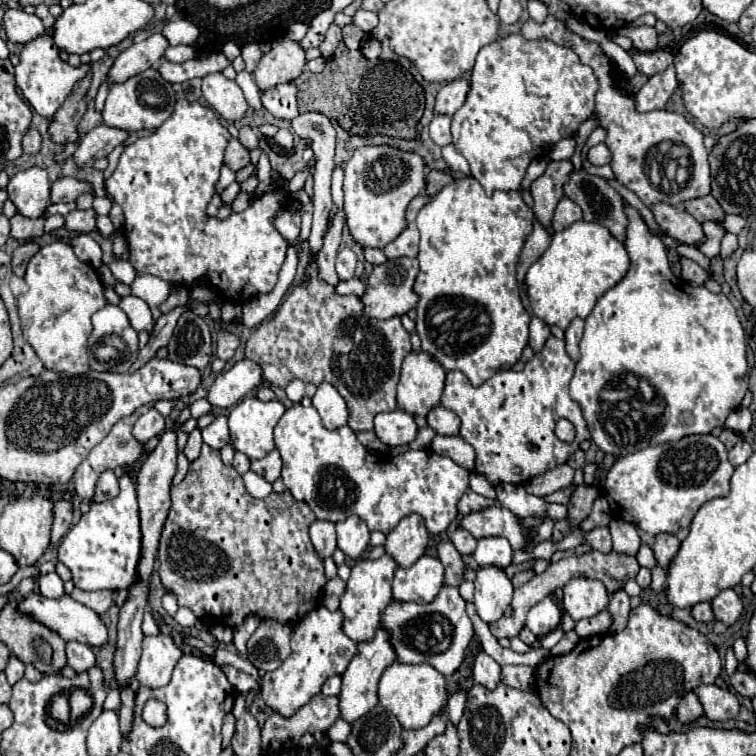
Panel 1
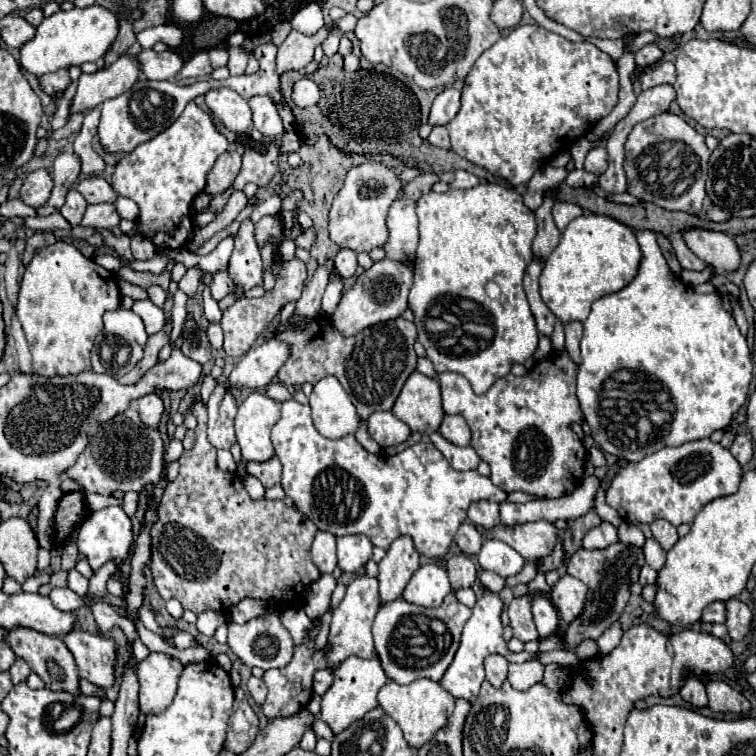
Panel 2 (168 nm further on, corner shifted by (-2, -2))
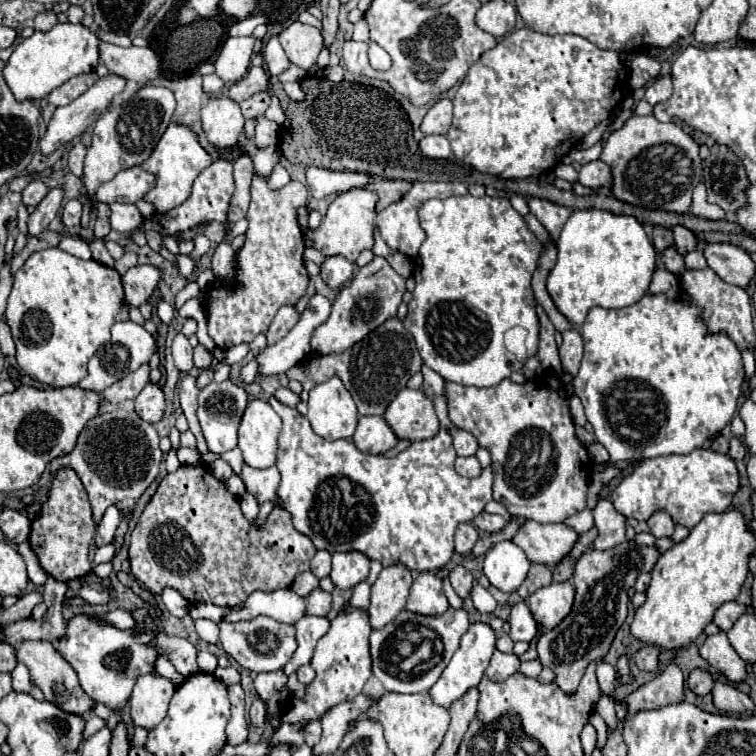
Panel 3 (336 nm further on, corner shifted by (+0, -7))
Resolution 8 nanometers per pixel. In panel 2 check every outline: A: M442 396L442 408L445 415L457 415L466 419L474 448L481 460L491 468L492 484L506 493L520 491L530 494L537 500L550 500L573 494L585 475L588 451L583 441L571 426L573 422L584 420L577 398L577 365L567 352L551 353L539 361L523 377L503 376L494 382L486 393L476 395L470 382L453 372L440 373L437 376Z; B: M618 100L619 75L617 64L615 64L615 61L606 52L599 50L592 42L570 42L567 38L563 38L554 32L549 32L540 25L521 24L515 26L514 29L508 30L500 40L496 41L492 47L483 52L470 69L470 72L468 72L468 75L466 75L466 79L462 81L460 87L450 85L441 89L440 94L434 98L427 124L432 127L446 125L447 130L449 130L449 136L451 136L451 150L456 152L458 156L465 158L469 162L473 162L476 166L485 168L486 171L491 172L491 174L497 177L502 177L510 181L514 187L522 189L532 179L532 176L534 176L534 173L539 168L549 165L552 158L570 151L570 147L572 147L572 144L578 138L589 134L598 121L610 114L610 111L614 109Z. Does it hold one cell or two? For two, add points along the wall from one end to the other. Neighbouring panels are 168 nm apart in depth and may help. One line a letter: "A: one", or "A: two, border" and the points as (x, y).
A: one
B: two, border (460, 87), (459, 107), (446, 125)

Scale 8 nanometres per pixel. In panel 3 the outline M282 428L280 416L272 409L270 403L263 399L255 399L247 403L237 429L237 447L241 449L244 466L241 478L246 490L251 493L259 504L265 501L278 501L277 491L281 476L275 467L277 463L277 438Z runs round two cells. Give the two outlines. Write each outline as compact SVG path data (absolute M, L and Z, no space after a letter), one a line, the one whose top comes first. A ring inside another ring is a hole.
M263 399L247 403L237 429L237 447L241 449L244 463L256 469L275 466L281 428L282 420L270 403Z
M244 464L241 469L241 478L247 492L256 497L259 504L265 501L278 501L277 491L281 476L275 466L268 469L256 469Z

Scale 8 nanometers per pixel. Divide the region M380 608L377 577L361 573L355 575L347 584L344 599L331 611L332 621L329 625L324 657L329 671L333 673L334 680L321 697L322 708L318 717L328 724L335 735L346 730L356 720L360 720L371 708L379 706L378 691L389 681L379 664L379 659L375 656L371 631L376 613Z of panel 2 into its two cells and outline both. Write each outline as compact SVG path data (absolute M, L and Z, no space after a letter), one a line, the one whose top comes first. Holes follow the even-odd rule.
M365 573L355 575L347 584L344 599L340 601L340 605L331 611L332 621L330 621L328 642L324 652L330 672L333 673L349 656L358 656L364 659L371 659L375 656L371 629L380 608L377 577L367 576Z
M349 656L347 660L344 660L340 666L333 672L334 680L328 688L327 692L321 697L322 708L320 711L320 717L322 721L328 724L331 728L331 732L338 734L343 730L346 730L348 726L351 726L356 720L364 717L365 714L379 706L377 700L377 694L382 686L388 682L388 678L379 664L377 656L371 659L364 659L358 656Z

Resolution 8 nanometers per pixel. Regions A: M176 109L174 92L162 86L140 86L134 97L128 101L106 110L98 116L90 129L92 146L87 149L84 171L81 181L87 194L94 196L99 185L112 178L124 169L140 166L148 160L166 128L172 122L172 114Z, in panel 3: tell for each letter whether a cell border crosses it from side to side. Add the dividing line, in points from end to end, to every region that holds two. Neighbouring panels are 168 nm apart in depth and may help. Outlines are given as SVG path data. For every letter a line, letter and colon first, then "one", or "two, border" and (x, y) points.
A: one

